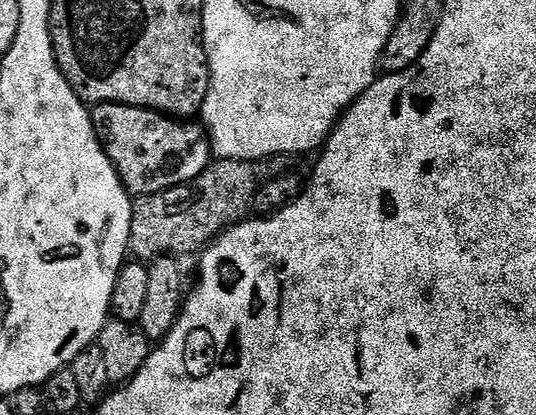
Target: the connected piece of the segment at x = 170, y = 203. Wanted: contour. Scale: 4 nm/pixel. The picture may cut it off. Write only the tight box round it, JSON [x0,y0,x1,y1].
[129,159,272,262]

